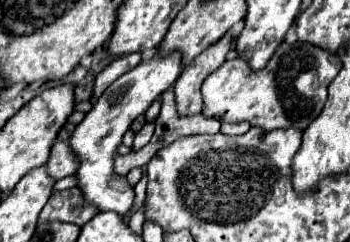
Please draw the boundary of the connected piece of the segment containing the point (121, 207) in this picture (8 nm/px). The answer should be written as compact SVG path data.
M178 51L162 57L156 53L152 59L142 61L138 67L118 77L118 81L114 81L104 91L104 95L98 97L98 101L94 103L92 111L84 117L84 121L76 125L76 131L70 137L70 147L80 157L80 169L76 173L80 181L78 187L84 193L84 197L90 203L94 203L100 211L114 211L120 217L132 211L134 189L128 185L124 177L116 177L112 173L116 147L122 143L122 135L130 129L130 123L138 115L144 115L146 109L152 105L152 101L160 97L170 85L176 83L180 71L182 71L182 57Z

